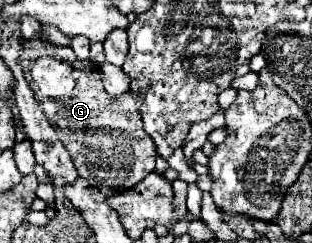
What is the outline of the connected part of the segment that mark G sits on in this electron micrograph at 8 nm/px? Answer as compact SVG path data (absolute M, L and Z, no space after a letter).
M41 40L21 42L23 50L19 54L19 64L24 77L35 92L41 110L47 114L49 124L69 150L79 176L91 186L113 188L109 196L137 186L155 168L157 156L153 140L143 130L139 112L141 98L129 92L121 96L109 96L103 88L98 69L89 60L79 60L68 46L49 46Z

